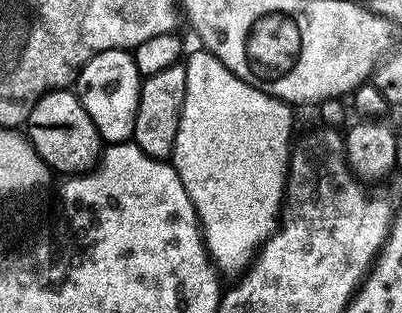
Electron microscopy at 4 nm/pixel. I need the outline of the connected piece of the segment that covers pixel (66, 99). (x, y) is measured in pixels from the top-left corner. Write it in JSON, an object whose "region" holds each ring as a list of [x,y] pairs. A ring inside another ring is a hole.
{"region":[[[48,89],[27,116],[25,136],[37,151],[44,166],[52,165],[62,175],[77,175],[99,159],[101,138],[89,111],[79,101],[79,94],[66,89]]]}

